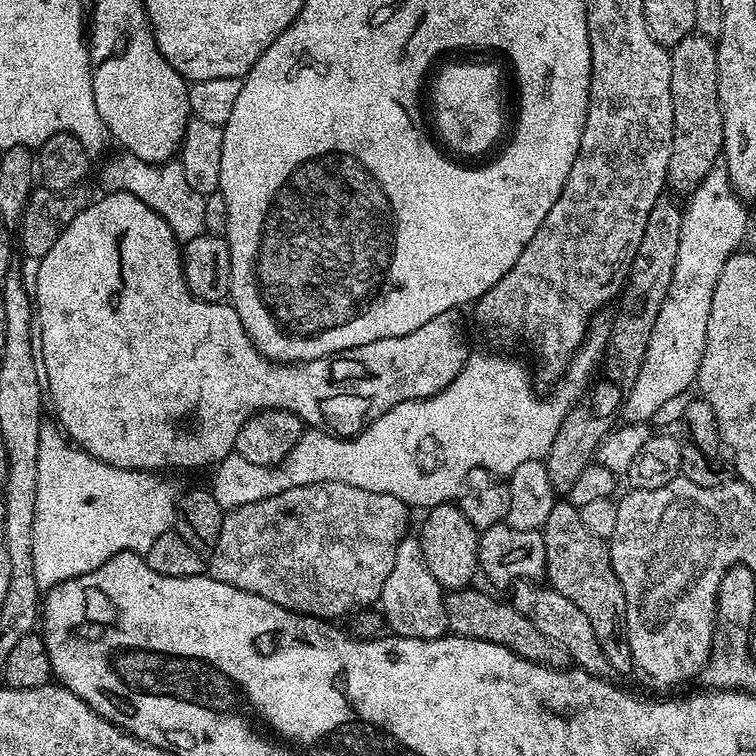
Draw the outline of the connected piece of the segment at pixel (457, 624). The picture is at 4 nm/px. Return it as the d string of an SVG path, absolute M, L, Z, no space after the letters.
M469 586L449 591L445 595L444 605L449 633L506 646L506 650L535 664L543 664L546 668L567 669L569 667L570 661L566 650L562 650L558 642L546 638L546 634L542 634L542 630L538 630L538 626L534 626L530 618L518 614L518 610L511 602L504 601L503 604L502 601L495 600L490 593L479 592L476 586Z

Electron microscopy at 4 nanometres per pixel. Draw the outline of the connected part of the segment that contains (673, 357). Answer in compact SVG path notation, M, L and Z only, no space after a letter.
M711 171L703 180L703 185L687 197L688 208L686 206L683 209L681 218L681 238L678 241L673 281L670 282L669 292L662 302L653 333L650 334L649 348L646 350L644 361L635 373L636 381L623 397L622 416L629 424L651 421L654 412L664 406L670 398L689 391L696 384L702 354L706 350L706 321L710 319L710 298L714 298L714 286L718 286L718 274L722 274L722 266L726 266L729 258L743 245L740 243L748 232L745 201L729 190L727 175L720 173L719 176L718 172Z

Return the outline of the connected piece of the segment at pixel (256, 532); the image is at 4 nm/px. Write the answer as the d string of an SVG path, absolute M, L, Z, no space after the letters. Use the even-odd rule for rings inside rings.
M318 482L297 488L288 488L282 494L262 498L262 502L250 502L241 508L233 508L222 522L222 530L218 534L218 542L212 548L206 560L206 572L218 582L226 582L226 586L234 586L238 590L246 590L250 594L258 594L258 598L266 598L266 602L274 602L288 612L301 612L304 616L316 616L320 620L335 621L335 616L344 616L351 608L365 609L377 603L382 594L382 586L386 586L386 578L394 567L394 554L400 541L404 539L408 528L409 505L399 500L394 494L382 494L374 490L362 490L358 486L350 486L346 482Z

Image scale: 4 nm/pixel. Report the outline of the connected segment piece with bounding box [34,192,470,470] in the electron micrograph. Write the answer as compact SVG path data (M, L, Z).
M109 192L101 195L101 200L93 199L66 230L46 250L46 254L35 265L36 292L34 288L34 320L38 325L38 360L42 365L42 376L46 381L46 392L50 404L56 407L56 416L60 419L59 427L70 437L71 443L87 451L96 459L110 466L132 469L162 470L160 468L204 468L215 466L227 456L233 455L238 430L246 426L246 422L254 414L265 412L268 408L281 408L293 412L299 420L312 430L325 430L333 436L351 438L364 431L382 414L386 414L394 406L407 400L421 400L438 394L462 370L468 361L468 336L464 333L464 320L457 309L451 308L430 322L418 326L418 330L410 330L410 334L402 334L398 338L382 338L378 342L366 342L366 346L354 346L345 352L337 352L335 356L323 356L307 360L301 364L282 364L279 360L270 360L263 356L254 346L252 339L242 326L242 318L238 318L231 303L211 304L199 300L188 288L184 277L184 261L182 244L177 240L170 226L158 213L146 206L134 194L125 192Z

